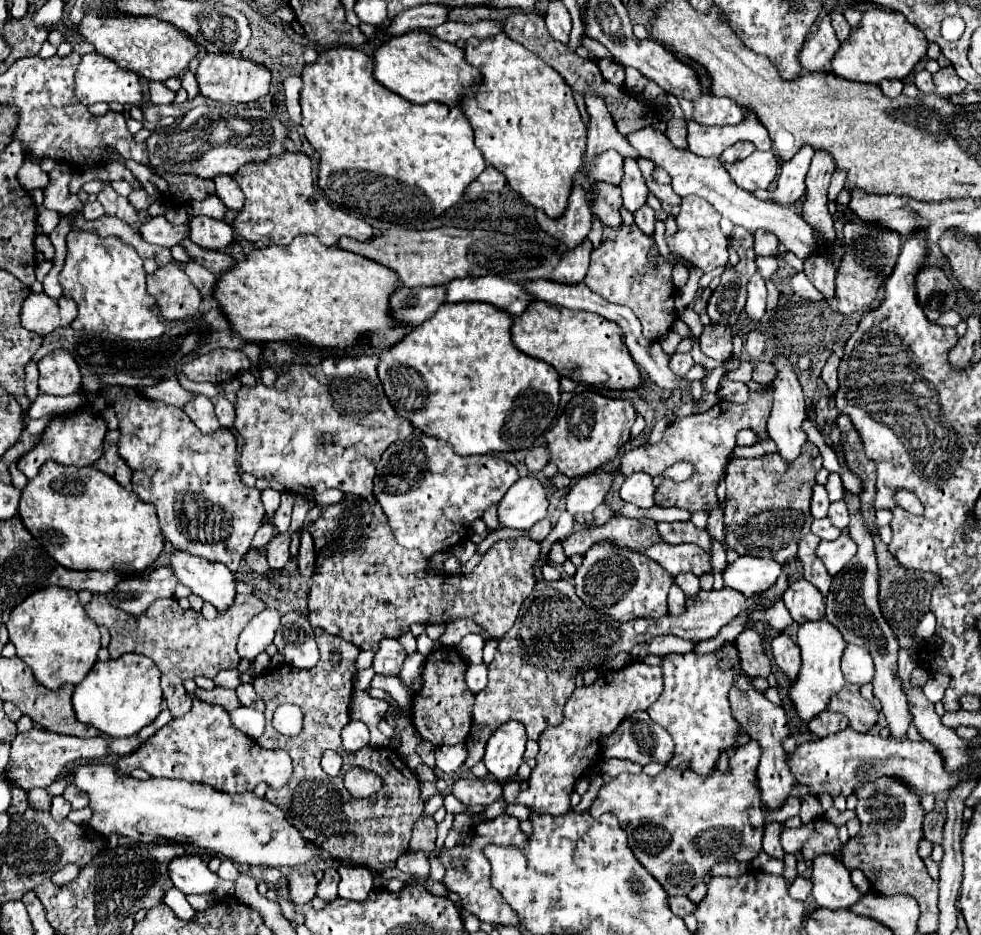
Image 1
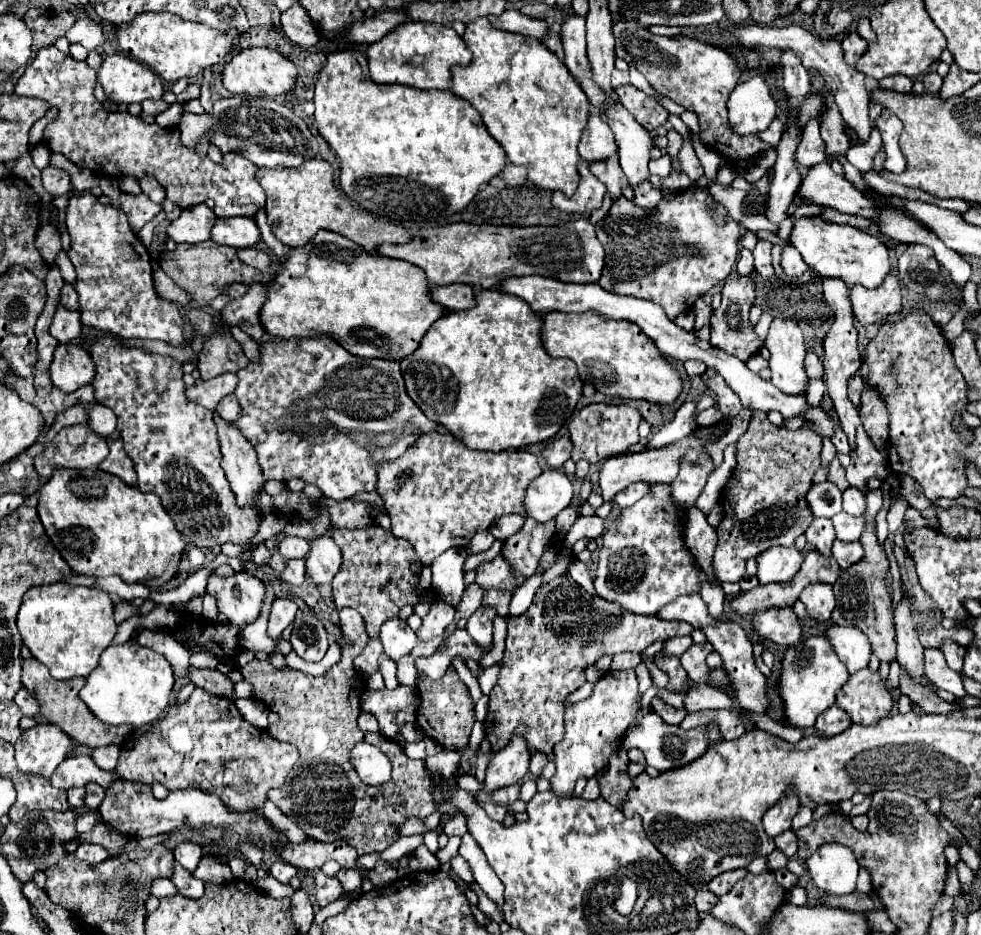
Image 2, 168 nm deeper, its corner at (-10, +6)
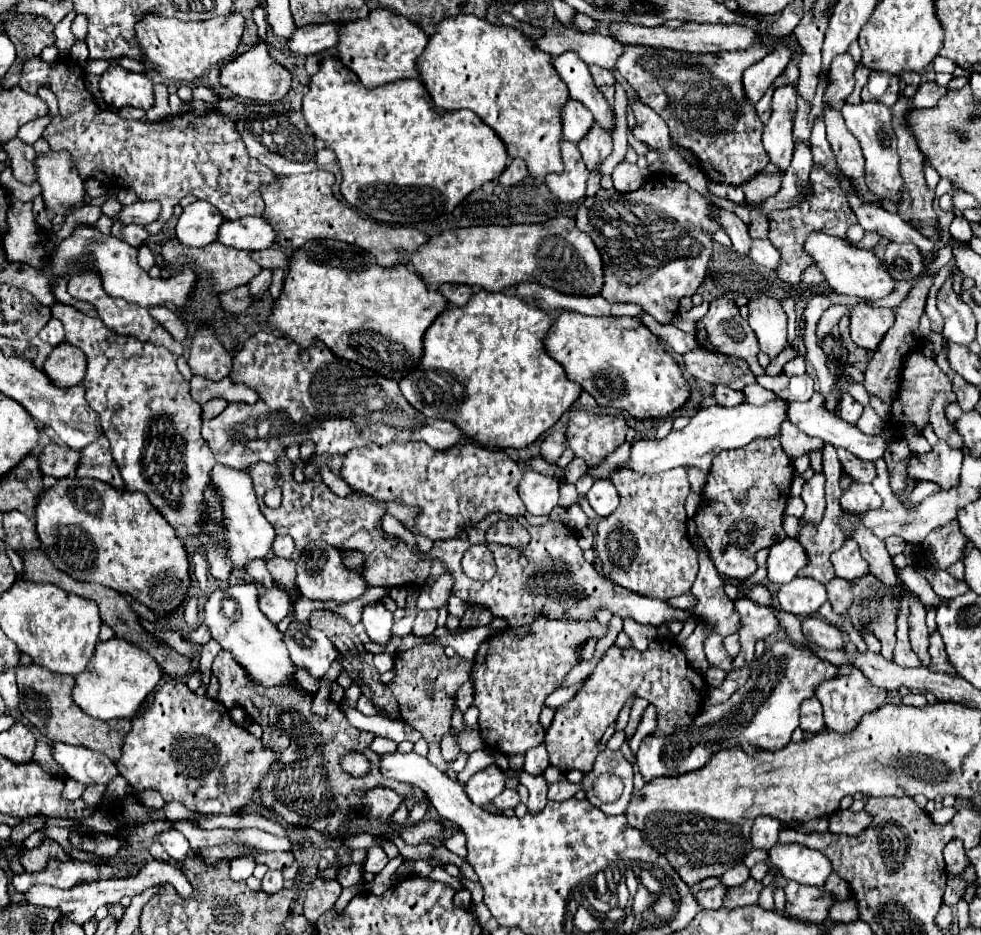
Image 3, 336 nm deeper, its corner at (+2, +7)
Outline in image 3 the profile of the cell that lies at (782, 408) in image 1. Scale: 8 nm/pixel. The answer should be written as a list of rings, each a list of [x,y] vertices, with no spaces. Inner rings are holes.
[[[755,294],[749,300],[749,326],[771,360],[787,346],[787,314],[775,298]]]

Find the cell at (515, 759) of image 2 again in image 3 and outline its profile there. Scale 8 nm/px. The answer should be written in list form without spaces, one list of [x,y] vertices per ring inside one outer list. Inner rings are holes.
[[[491,764],[469,778],[469,782],[465,784],[465,792],[471,798],[471,802],[485,806],[505,790],[505,780],[507,780],[505,772],[499,766]]]

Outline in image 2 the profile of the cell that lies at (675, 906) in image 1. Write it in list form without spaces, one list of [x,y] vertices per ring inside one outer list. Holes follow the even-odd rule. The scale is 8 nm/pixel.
[[[701,889],[697,891],[697,897],[695,897],[695,903],[697,903],[697,911],[701,915],[707,915],[711,911],[711,907],[719,901],[717,895],[713,895],[709,889]]]

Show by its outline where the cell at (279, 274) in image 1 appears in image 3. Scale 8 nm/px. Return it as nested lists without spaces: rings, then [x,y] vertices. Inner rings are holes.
[[[311,240],[291,256],[283,290],[275,300],[273,312],[267,316],[267,324],[303,348],[311,346],[313,340],[321,340],[339,358],[359,362],[381,376],[401,380],[419,362],[423,334],[445,306],[447,302],[443,296],[435,288],[427,288],[425,282],[405,264],[383,268],[375,262],[373,254],[357,246],[341,240]]]

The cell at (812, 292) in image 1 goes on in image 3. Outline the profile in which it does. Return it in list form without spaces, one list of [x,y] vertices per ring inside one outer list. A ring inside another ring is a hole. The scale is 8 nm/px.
[[[755,240],[751,246],[751,258],[757,264],[775,270],[779,266],[781,256],[779,256],[779,250],[775,250],[775,246],[771,246],[769,240]]]

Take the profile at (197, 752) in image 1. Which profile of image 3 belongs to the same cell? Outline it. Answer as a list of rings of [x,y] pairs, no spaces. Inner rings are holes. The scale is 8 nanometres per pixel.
[[[169,680],[155,690],[145,712],[131,720],[121,758],[115,764],[127,784],[135,786],[135,792],[153,788],[165,802],[181,802],[191,812],[199,814],[237,814],[253,802],[259,782],[267,776],[267,770],[277,758],[279,754],[275,754],[275,750],[265,748],[259,738],[231,722],[229,710],[223,704],[207,696],[197,696],[181,680]]]

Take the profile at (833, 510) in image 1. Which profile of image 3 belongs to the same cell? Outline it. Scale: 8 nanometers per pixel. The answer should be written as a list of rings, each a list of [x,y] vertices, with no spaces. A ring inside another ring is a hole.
[[[853,482],[847,490],[841,492],[839,504],[841,504],[841,510],[843,510],[845,514],[851,514],[851,512],[859,514],[859,512],[871,510],[871,508],[879,508],[879,506],[881,506],[881,498],[879,498],[879,494],[873,490],[871,484]]]

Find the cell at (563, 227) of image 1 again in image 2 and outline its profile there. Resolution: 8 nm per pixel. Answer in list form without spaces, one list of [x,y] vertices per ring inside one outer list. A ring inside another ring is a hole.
[[[585,159],[577,163],[577,171],[581,177],[577,191],[571,197],[565,197],[561,191],[553,191],[553,205],[569,213],[591,213],[601,207],[607,189],[599,179],[595,179],[595,175],[591,175],[589,163]]]

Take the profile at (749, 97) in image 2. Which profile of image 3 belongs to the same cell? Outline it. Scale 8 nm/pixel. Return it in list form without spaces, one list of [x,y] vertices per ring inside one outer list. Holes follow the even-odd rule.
[[[783,42],[771,54],[767,54],[767,58],[755,62],[753,66],[749,66],[745,70],[743,90],[745,90],[747,102],[751,102],[751,106],[755,106],[763,98],[763,94],[773,84],[773,80],[785,70],[789,58],[791,58],[791,50]]]

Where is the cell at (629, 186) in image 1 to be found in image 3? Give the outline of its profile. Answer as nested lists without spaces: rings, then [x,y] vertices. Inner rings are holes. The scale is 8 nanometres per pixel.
[[[563,52],[561,56],[553,58],[553,66],[563,78],[563,82],[569,86],[571,98],[579,100],[583,106],[587,106],[595,118],[595,124],[607,132],[613,130],[615,116],[609,108],[609,102],[603,98],[601,90],[595,86],[587,64],[577,56],[569,52]]]

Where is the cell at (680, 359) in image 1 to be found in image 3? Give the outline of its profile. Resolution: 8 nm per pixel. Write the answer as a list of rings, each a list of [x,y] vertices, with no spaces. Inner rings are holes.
[[[697,348],[683,356],[685,368],[691,376],[705,380],[709,384],[727,384],[731,388],[741,390],[745,384],[755,382],[755,376],[747,368],[745,360],[707,352],[703,348]]]

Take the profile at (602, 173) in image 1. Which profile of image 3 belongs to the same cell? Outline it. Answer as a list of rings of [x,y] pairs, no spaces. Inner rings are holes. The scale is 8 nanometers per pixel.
[[[575,100],[567,102],[567,106],[561,112],[561,118],[563,118],[563,140],[573,144],[579,144],[585,138],[587,130],[591,130],[593,126],[591,112],[581,102]]]

